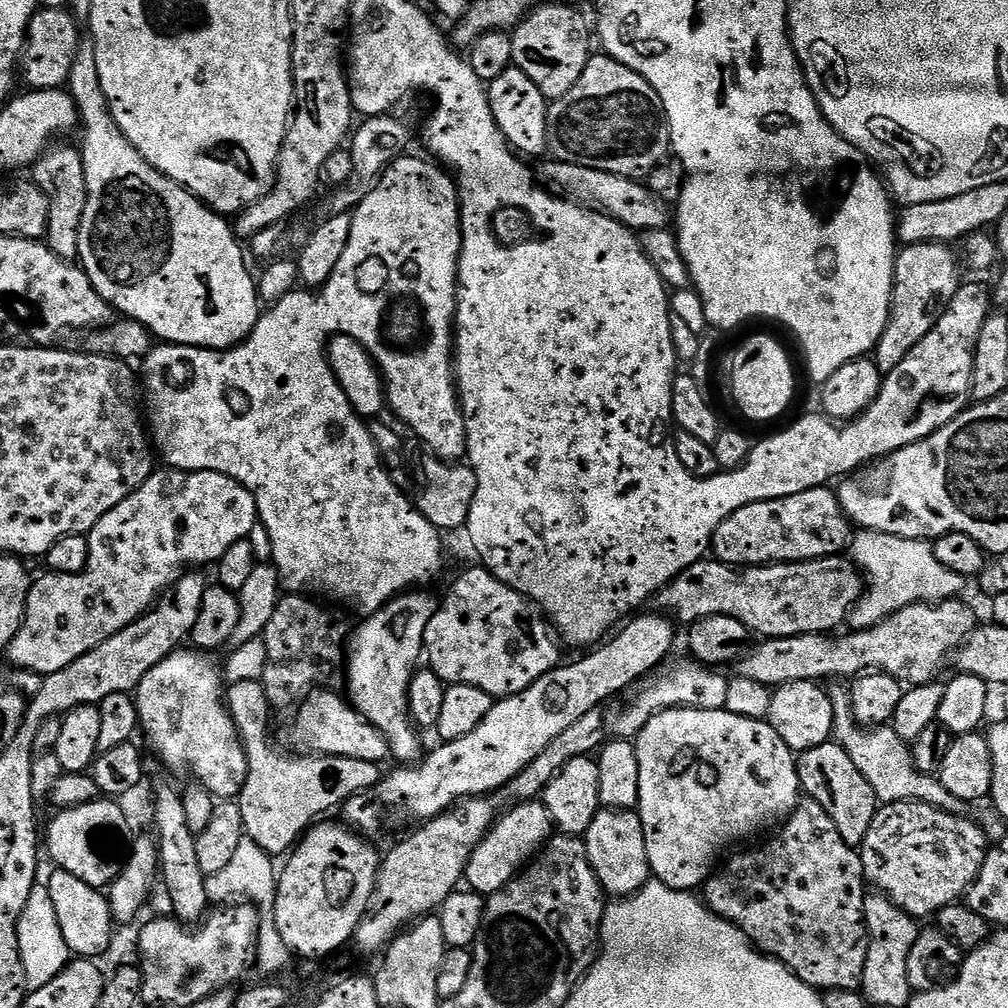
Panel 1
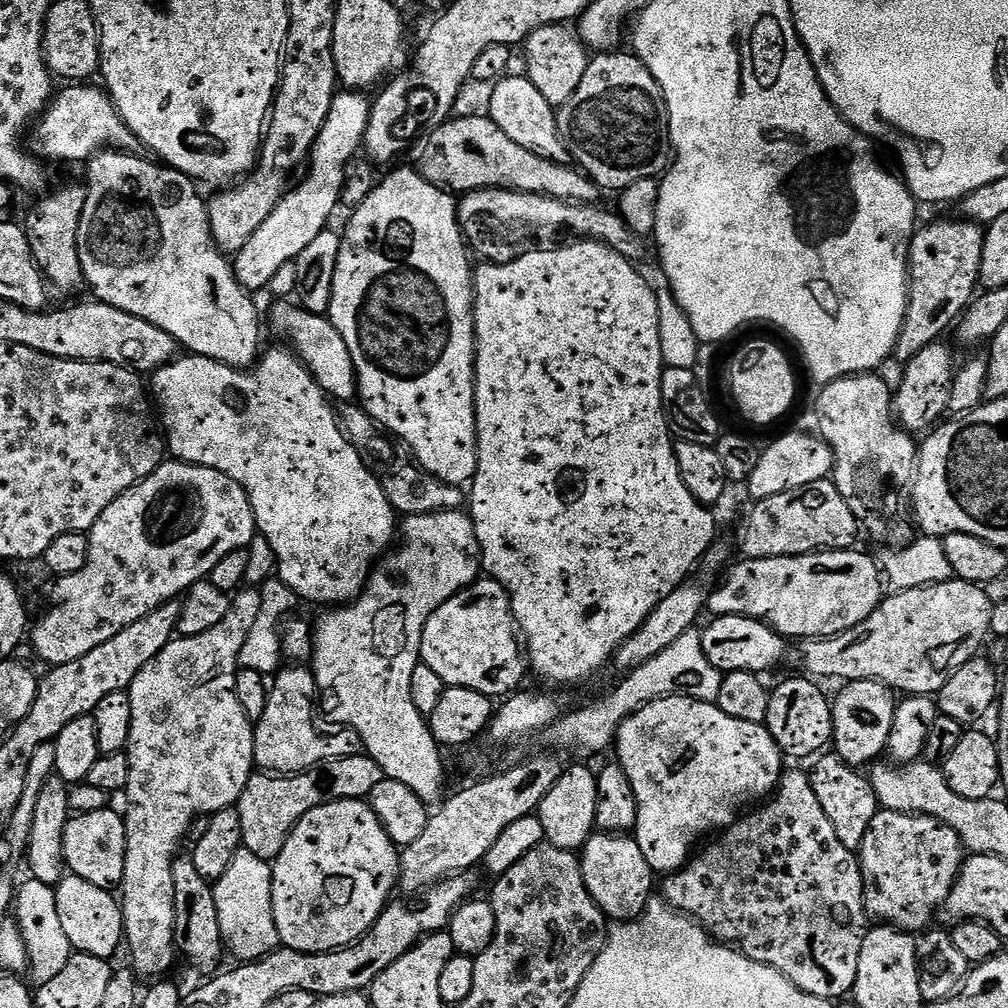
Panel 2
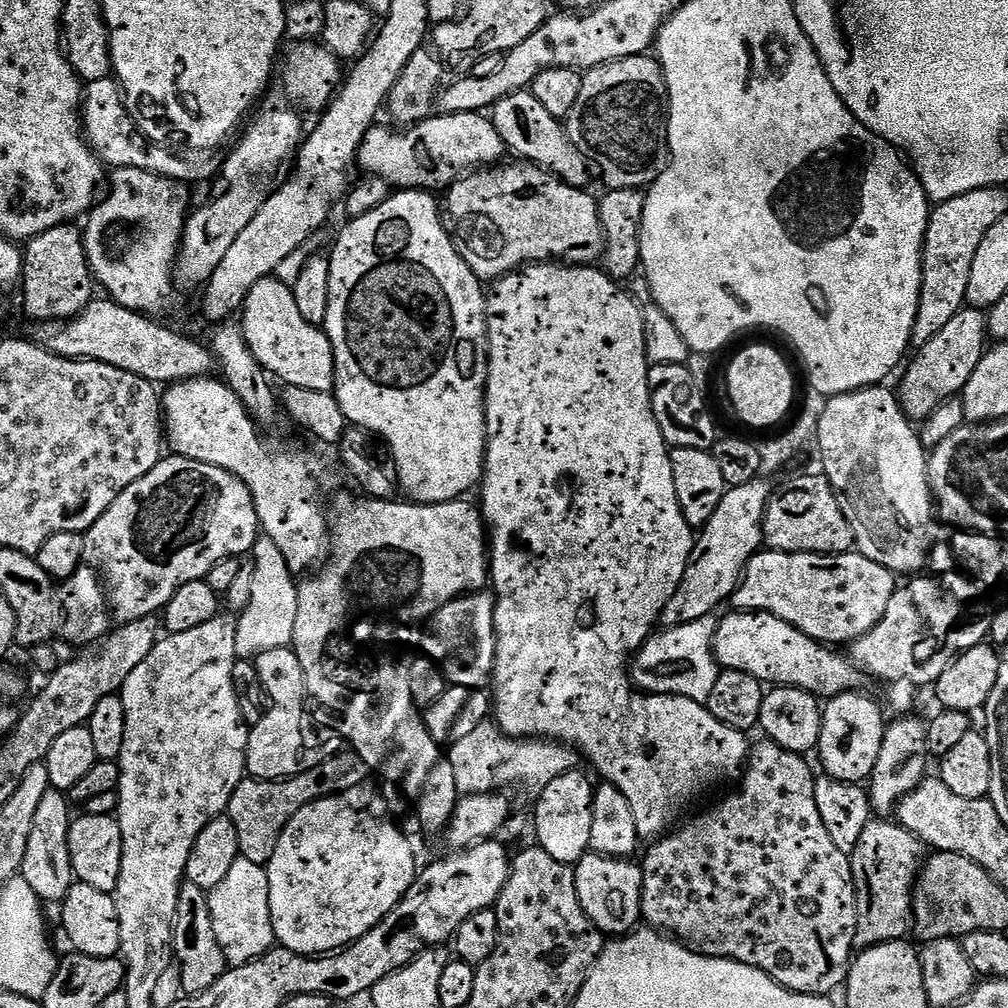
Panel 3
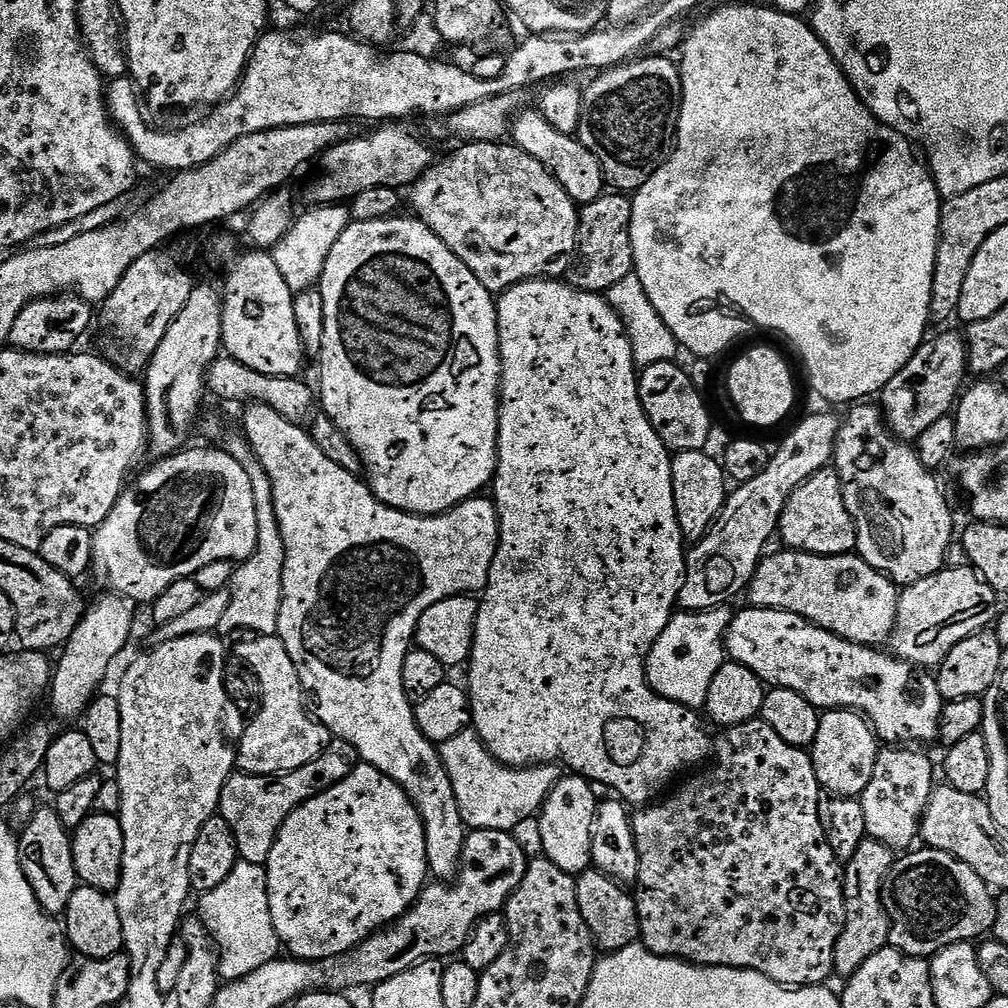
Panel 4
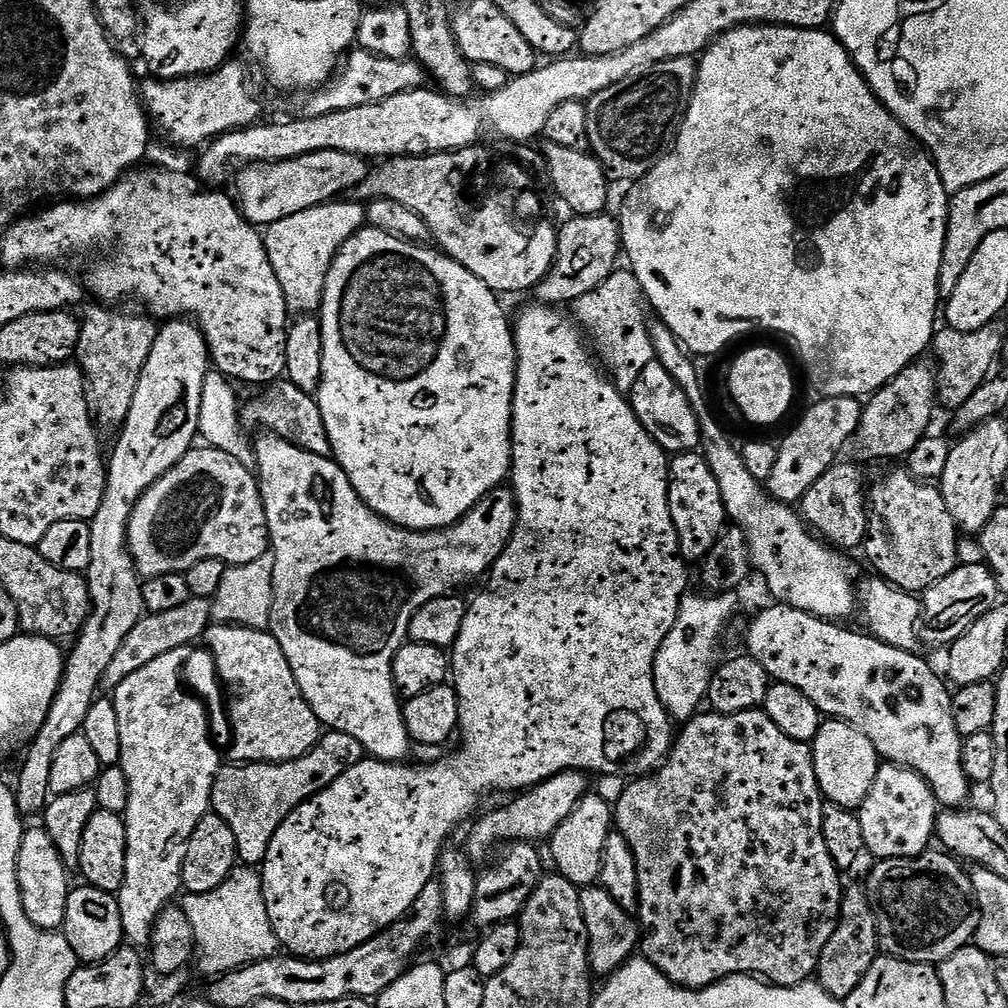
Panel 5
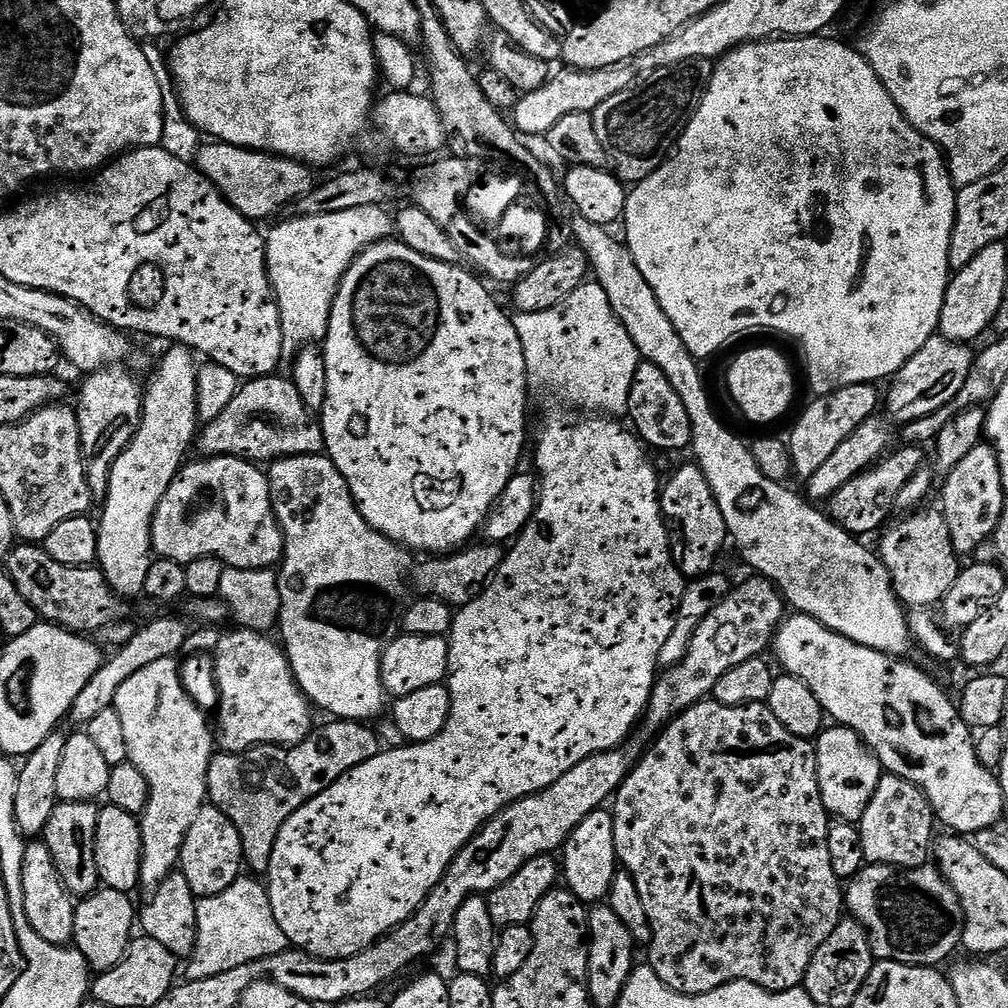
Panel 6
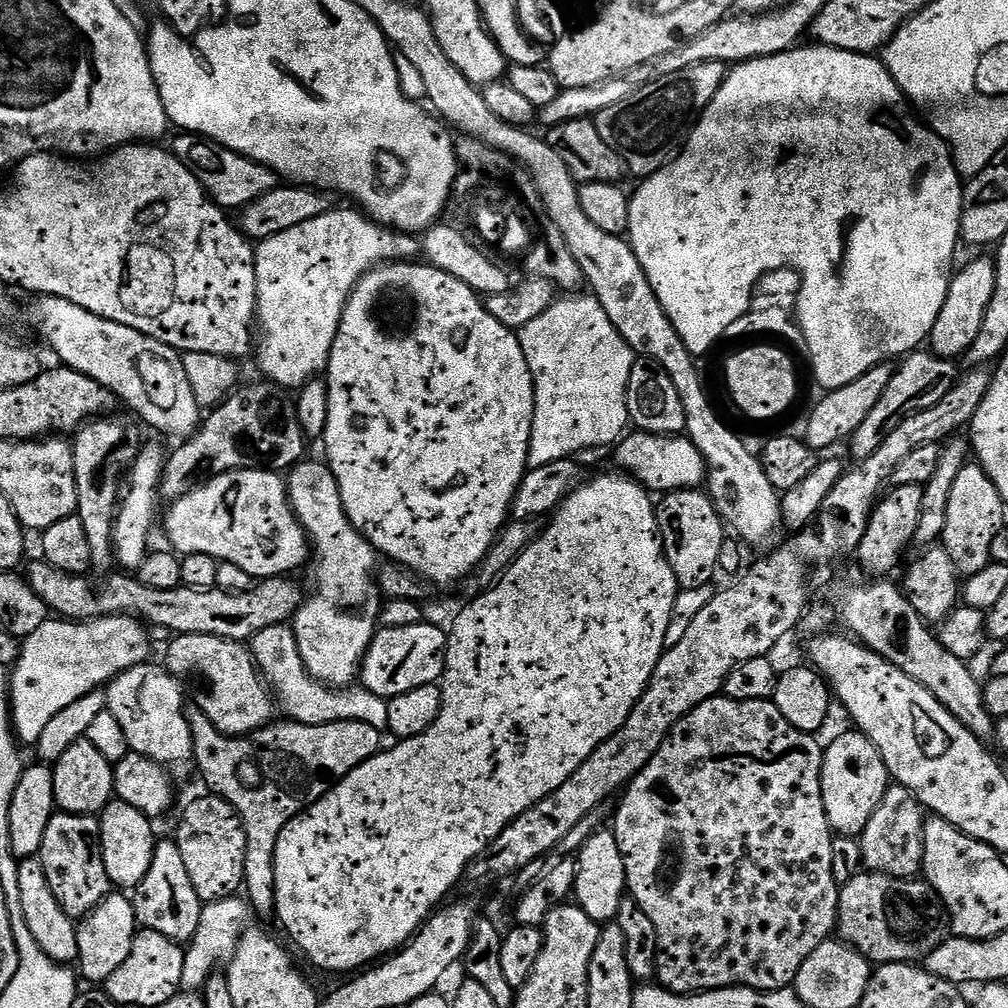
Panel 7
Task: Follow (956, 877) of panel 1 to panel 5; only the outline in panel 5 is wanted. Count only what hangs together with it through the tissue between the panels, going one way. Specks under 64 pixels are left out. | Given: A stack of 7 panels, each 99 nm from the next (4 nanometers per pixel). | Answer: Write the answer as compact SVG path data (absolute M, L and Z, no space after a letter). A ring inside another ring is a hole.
M849 887L844 893L844 901L840 904L840 920L836 924L834 934L830 934L830 942L826 942L826 950L822 952L820 965L816 967L818 983L835 1000L842 1002L850 994L854 994L858 982L866 978L877 955L876 916L872 912L872 899L863 887Z

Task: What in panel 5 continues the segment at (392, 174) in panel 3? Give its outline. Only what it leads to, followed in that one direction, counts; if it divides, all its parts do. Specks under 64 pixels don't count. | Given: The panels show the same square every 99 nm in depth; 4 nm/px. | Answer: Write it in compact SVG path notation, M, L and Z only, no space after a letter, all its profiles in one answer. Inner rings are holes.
M318 150L314 154L306 154L298 158L290 158L282 162L269 164L246 164L234 176L234 200L244 219L253 226L267 226L282 218L290 218L290 214L302 214L302 210L310 210L319 204L331 204L337 198L351 193L368 177L370 164L358 154L346 154L342 150Z

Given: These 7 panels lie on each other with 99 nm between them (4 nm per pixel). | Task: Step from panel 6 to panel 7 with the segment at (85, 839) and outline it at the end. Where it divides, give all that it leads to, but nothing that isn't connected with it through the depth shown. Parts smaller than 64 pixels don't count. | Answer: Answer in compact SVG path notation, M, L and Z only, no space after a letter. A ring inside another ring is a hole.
M57 811L46 826L38 858L44 867L46 882L58 898L58 906L73 918L90 915L113 891L114 885L106 874L100 849L100 821L95 815L79 816L73 812Z

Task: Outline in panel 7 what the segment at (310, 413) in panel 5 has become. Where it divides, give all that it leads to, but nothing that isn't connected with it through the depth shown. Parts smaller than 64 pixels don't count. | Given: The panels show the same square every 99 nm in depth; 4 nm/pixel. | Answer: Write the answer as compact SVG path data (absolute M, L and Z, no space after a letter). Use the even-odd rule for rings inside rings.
M271 382L263 383L248 384L245 388L237 387L227 399L217 404L203 417L195 435L188 437L187 440L176 446L180 448L174 449L173 452L171 449L170 455L164 461L164 473L158 489L159 495L163 499L165 496L165 501L177 500L179 496L186 495L197 484L211 477L220 476L223 472L261 468L264 472L284 474L305 459L306 437L296 413L295 399L278 385Z

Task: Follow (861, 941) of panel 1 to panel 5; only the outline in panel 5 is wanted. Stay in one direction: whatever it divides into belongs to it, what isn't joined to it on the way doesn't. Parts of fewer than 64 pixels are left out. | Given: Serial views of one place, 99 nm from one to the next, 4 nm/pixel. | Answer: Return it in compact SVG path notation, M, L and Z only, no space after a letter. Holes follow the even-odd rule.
M708 710L693 716L681 728L684 729L681 732L679 729L668 759L655 772L633 779L629 783L632 785L614 800L615 827L630 842L634 860L638 862L638 923L642 929L638 948L643 959L649 960L677 988L708 988L730 976L753 976L778 988L792 988L795 984L811 981L816 976L816 967L820 965L826 942L830 942L830 934L834 934L840 920L840 904L845 893L845 889L840 888L842 873L830 858L830 850L826 850L826 838L822 838L822 814L826 801L820 794L811 747L803 740L782 734L782 730L778 730L762 710L738 714Z

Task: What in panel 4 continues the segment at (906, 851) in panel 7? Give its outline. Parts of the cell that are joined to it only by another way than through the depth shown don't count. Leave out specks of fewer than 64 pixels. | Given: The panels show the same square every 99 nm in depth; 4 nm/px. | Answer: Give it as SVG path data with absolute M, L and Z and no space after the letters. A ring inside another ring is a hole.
M912 746L881 747L874 774L870 774L870 786L858 797L862 814L866 814L867 839L882 842L896 854L911 849L921 839L920 824L934 791L932 760L924 752Z

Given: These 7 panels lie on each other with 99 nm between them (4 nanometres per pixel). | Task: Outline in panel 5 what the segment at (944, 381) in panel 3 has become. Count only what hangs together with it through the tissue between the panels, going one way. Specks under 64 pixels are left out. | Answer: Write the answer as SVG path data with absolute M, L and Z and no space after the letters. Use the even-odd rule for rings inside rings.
M917 362L902 370L884 388L867 397L860 428L855 434L854 444L868 460L896 460L906 458L918 446L918 442L929 435L932 411L938 408L936 391L937 369L925 362Z

